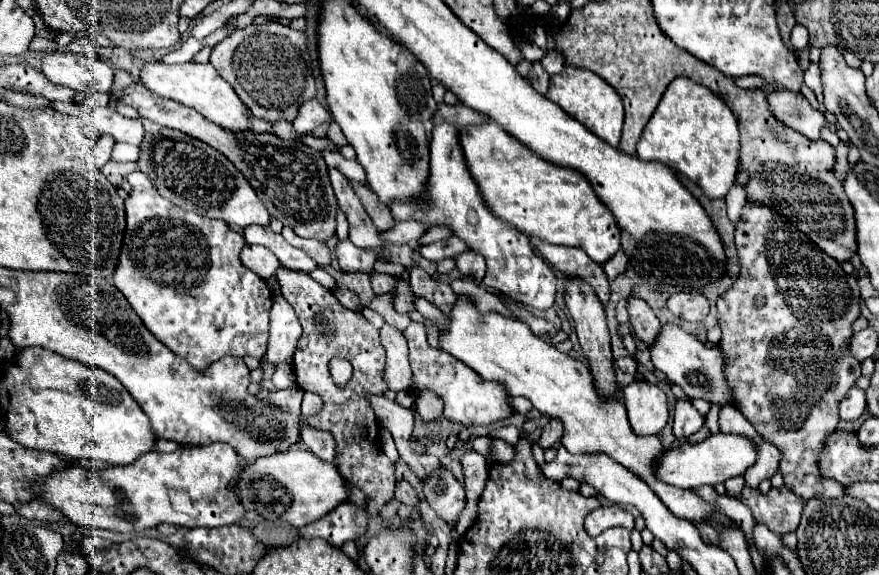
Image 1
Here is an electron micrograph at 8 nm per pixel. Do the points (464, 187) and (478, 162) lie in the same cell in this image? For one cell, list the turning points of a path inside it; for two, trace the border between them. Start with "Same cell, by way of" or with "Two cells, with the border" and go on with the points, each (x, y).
Two cells, with the border (462, 128), (460, 139), (462, 142), (462, 153), (465, 153), (466, 167), (469, 167), (474, 181), (477, 182), (482, 199), (494, 214)

